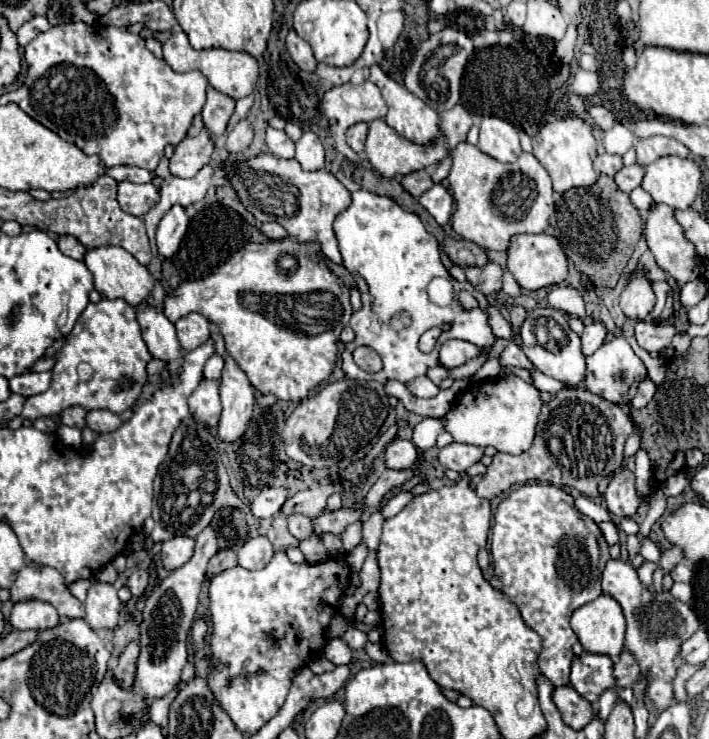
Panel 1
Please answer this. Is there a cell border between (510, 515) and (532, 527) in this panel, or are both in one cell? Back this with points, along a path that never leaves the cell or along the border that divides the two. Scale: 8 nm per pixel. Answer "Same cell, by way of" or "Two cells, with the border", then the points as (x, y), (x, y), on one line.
Same cell, by way of (519, 514)

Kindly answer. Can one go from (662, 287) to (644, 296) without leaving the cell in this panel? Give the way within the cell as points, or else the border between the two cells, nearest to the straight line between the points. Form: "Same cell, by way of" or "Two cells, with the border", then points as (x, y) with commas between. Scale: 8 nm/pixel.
Two cells, with the border (651, 316), (653, 308), (656, 304), (656, 294), (653, 290), (652, 282)

